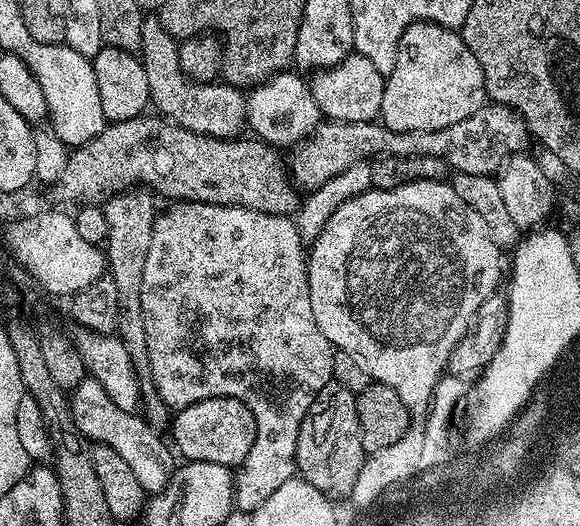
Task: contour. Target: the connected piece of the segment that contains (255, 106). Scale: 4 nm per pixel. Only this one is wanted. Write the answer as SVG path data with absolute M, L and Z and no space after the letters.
M283 72L259 82L246 94L246 120L261 141L275 147L293 147L311 134L324 115L312 96L307 79L301 73Z

